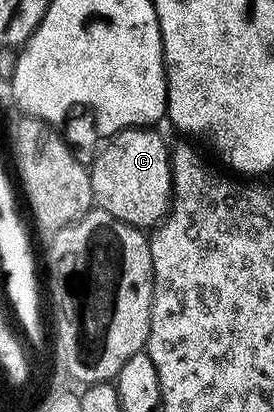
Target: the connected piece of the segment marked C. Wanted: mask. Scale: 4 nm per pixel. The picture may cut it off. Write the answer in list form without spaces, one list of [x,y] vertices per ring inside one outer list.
[[[151,126],[128,127],[126,130],[113,135],[96,153],[96,160],[90,163],[88,173],[95,206],[99,210],[110,213],[110,217],[118,217],[118,221],[129,223],[131,227],[141,229],[155,228],[167,215],[169,207],[172,206],[172,156],[170,154],[170,143],[167,143],[156,132],[156,129]]]

